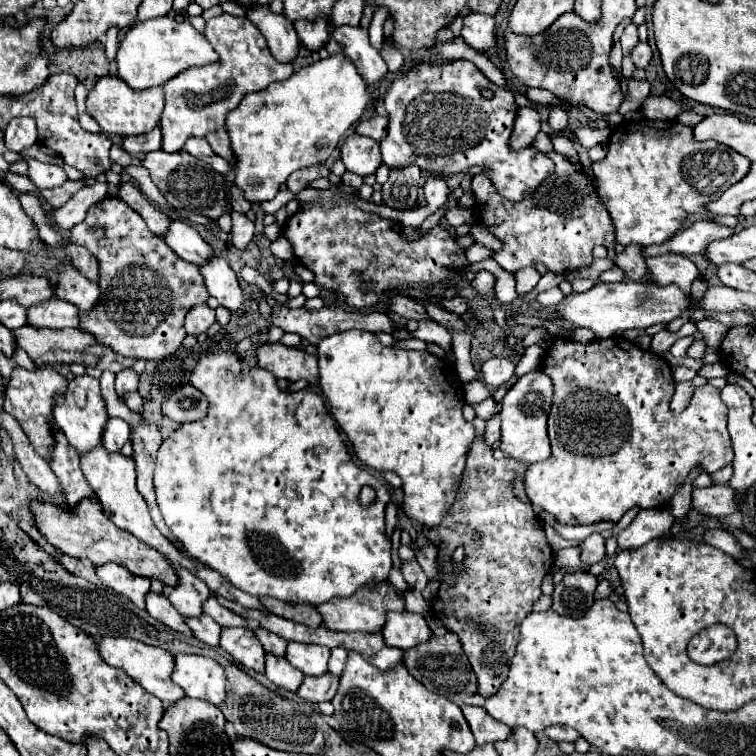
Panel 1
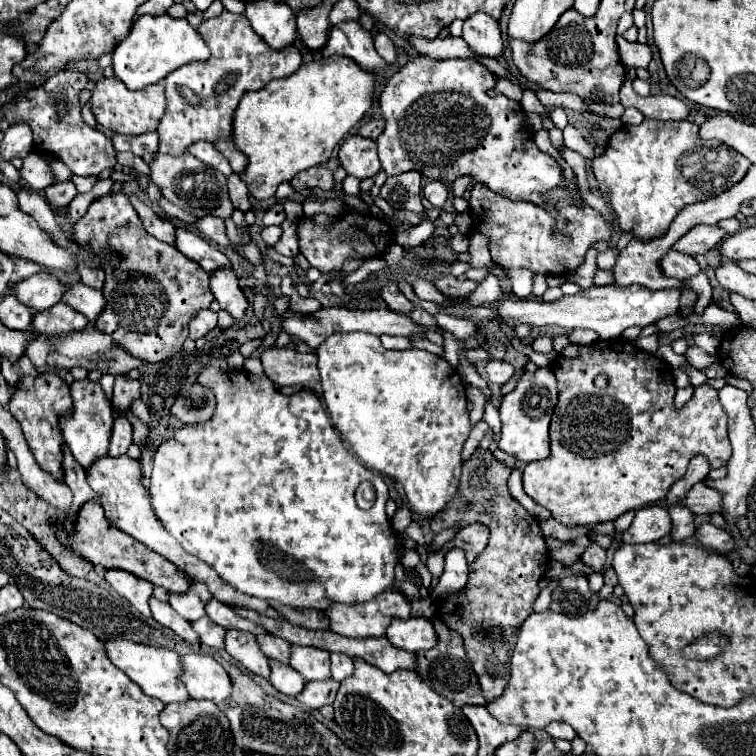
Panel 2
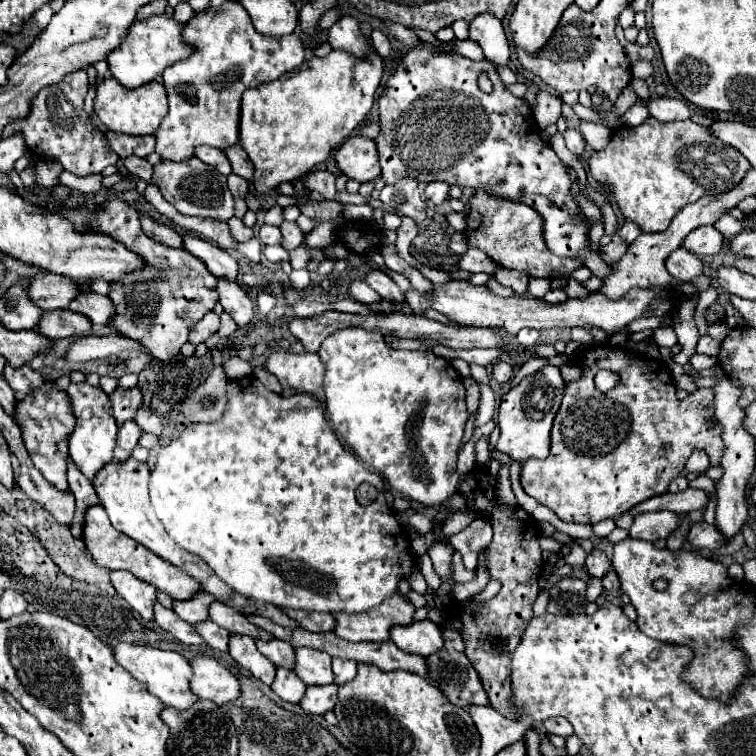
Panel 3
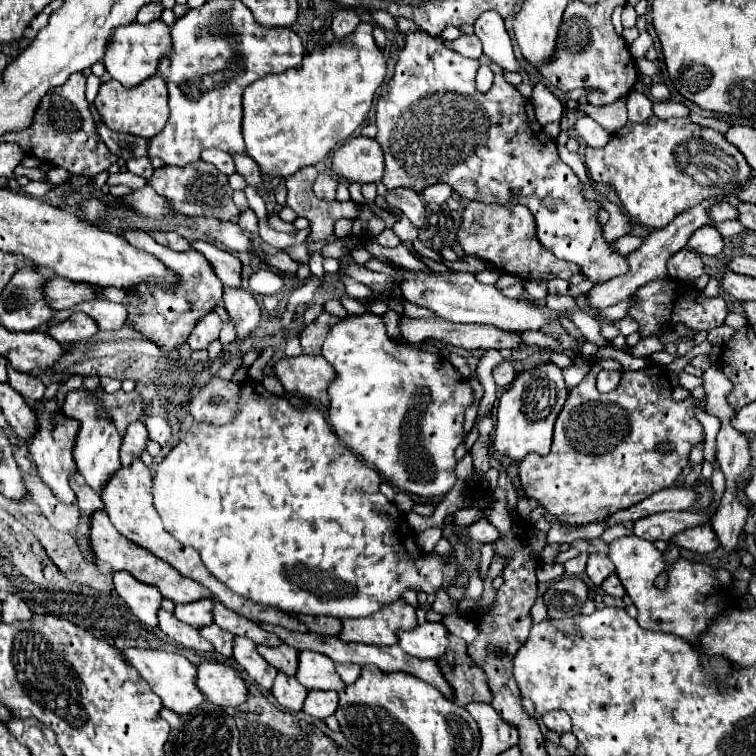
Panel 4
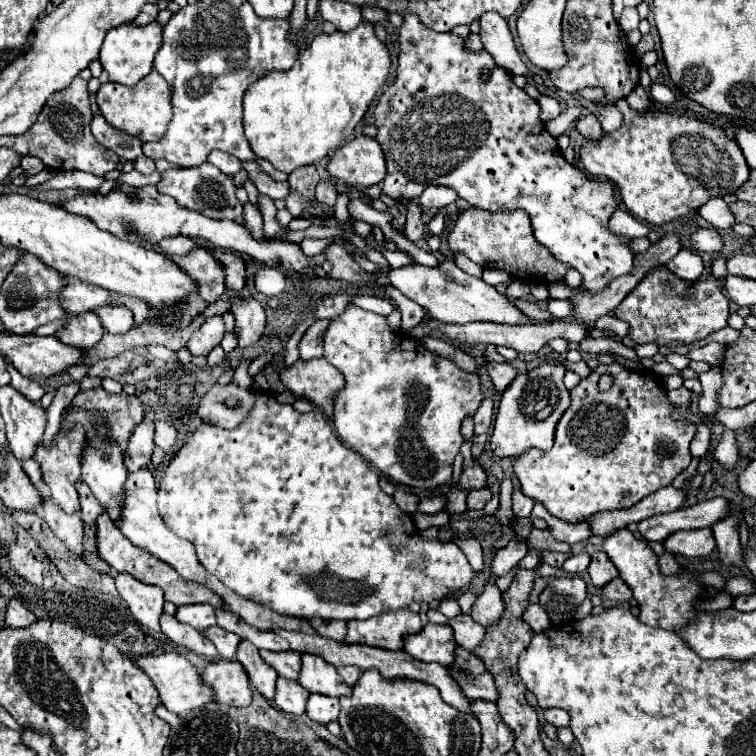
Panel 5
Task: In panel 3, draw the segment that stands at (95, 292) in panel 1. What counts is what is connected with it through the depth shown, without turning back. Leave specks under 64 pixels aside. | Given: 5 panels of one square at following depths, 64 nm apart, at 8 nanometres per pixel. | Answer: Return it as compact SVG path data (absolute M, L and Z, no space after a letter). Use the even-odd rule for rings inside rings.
M82 292L82 296L72 300L72 304L68 308L72 312L88 316L98 326L110 326L116 316L116 306L112 304L112 300L108 296L100 296L94 292L92 294Z

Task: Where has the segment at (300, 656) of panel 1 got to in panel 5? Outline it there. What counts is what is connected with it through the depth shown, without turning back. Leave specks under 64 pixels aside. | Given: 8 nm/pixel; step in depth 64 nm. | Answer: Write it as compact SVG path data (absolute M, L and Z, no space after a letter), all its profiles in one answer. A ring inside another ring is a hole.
M302 654L302 672L298 682L312 694L324 694L334 698L352 694L352 688L340 680L336 668L326 664L320 656L312 654Z

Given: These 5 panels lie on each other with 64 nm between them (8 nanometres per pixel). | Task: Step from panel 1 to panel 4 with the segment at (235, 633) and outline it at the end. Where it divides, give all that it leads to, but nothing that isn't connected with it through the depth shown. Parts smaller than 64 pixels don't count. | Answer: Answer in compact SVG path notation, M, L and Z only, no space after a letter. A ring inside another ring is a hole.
M236 636L234 642L234 656L236 664L248 672L250 682L254 682L256 686L260 686L264 692L270 692L272 682L276 678L276 668L272 668L258 652L256 652L256 644L252 644L252 640L244 638L244 636Z

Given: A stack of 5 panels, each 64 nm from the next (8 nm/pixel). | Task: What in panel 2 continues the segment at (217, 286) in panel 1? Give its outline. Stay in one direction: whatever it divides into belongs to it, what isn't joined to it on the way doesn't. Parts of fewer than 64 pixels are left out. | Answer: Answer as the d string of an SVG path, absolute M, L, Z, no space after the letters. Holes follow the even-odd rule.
M218 270L212 274L210 282L212 294L216 296L222 310L226 310L234 320L242 320L248 308L248 300L238 286L238 278L232 270Z

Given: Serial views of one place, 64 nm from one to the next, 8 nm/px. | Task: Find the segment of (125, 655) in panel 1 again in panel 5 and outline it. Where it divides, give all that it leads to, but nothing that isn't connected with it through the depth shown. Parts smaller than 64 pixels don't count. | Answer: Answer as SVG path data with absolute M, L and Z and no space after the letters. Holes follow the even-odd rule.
M162 654L162 656L144 656L138 660L138 666L148 674L148 678L154 682L162 704L174 712L174 714L184 714L196 708L202 708L208 702L214 702L216 698L212 696L212 688L208 684L200 682L200 672L182 656L178 654Z

